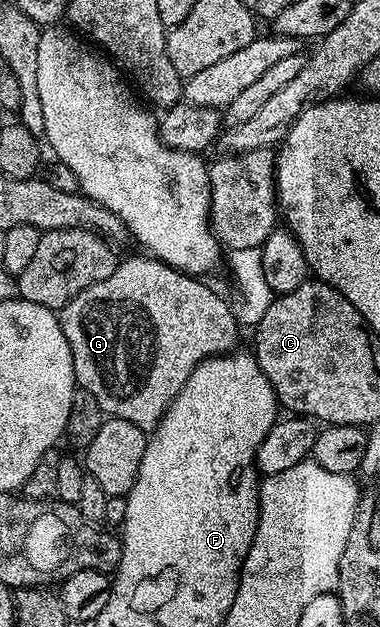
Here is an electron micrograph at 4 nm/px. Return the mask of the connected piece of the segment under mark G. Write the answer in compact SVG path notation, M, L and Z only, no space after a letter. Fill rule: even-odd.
M151 254L121 259L110 278L82 290L59 313L70 346L76 383L98 402L109 417L155 429L172 399L203 360L223 356L237 347L238 323L233 305L227 304L203 279L179 272Z

